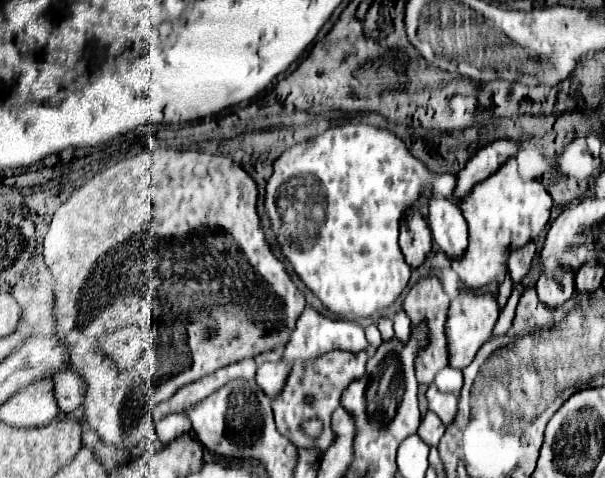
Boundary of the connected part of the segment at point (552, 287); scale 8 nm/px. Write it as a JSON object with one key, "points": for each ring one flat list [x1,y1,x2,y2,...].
{"points":[[568,272,566,276,552,276,544,274,536,282,536,292,542,304,556,308,572,298,574,294,574,274]]}

